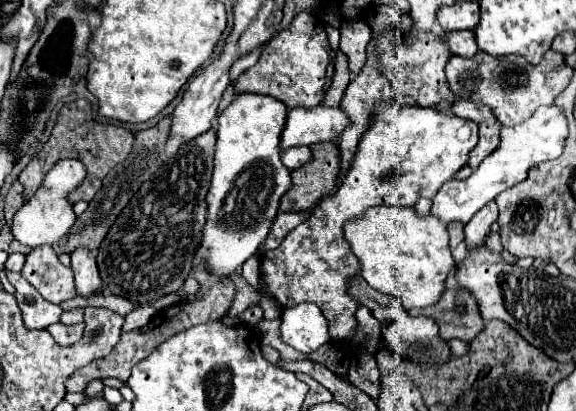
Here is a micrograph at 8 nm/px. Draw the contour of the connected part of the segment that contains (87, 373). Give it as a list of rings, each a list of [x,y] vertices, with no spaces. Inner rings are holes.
[[[195,259],[195,267],[193,267],[193,277],[199,281],[201,289],[201,301],[187,301],[187,303],[177,303],[169,309],[163,309],[159,311],[149,325],[141,327],[141,329],[135,329],[135,331],[129,331],[129,333],[121,333],[121,339],[117,343],[117,347],[113,349],[113,353],[109,353],[107,357],[103,357],[101,361],[93,361],[85,367],[81,367],[77,373],[73,373],[69,379],[67,379],[67,391],[85,391],[87,383],[93,381],[93,379],[107,379],[107,377],[117,377],[121,379],[123,383],[129,379],[129,373],[133,369],[135,363],[143,361],[145,357],[149,357],[153,353],[153,349],[157,349],[161,345],[161,341],[167,341],[169,337],[181,333],[181,331],[187,331],[189,327],[195,327],[195,325],[201,325],[201,323],[209,323],[209,321],[219,321],[221,317],[225,317],[231,309],[231,301],[235,299],[235,283],[231,277],[215,277],[209,267],[207,267],[207,261],[205,259]]]

